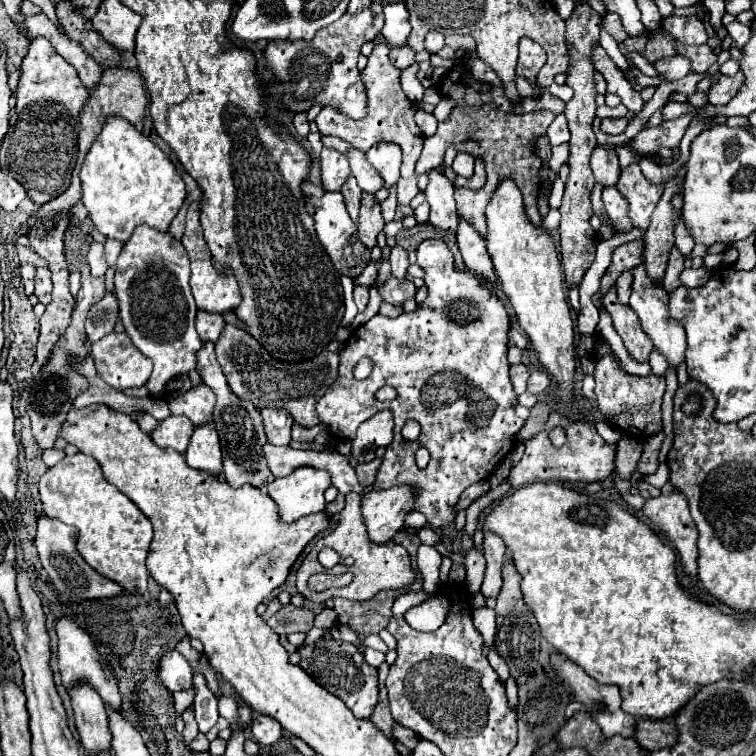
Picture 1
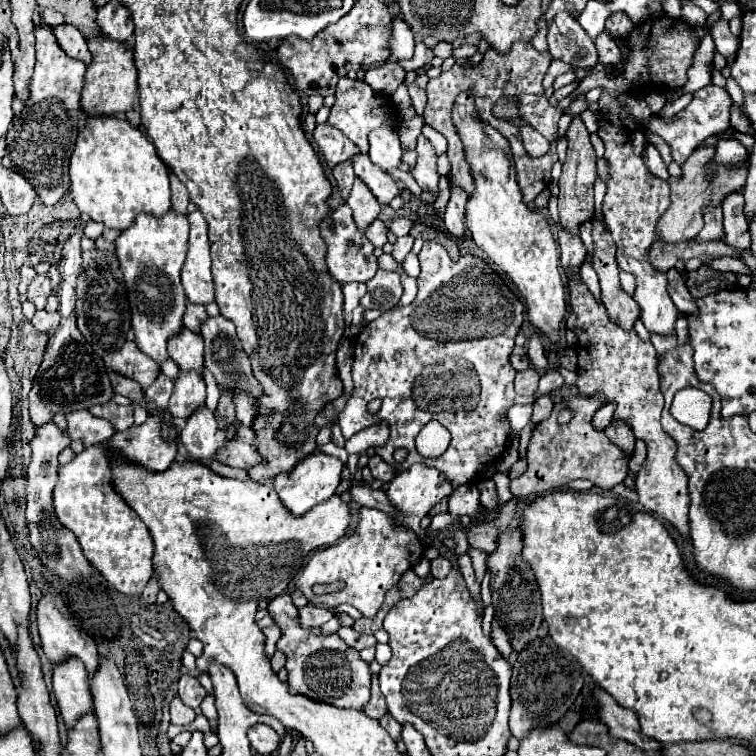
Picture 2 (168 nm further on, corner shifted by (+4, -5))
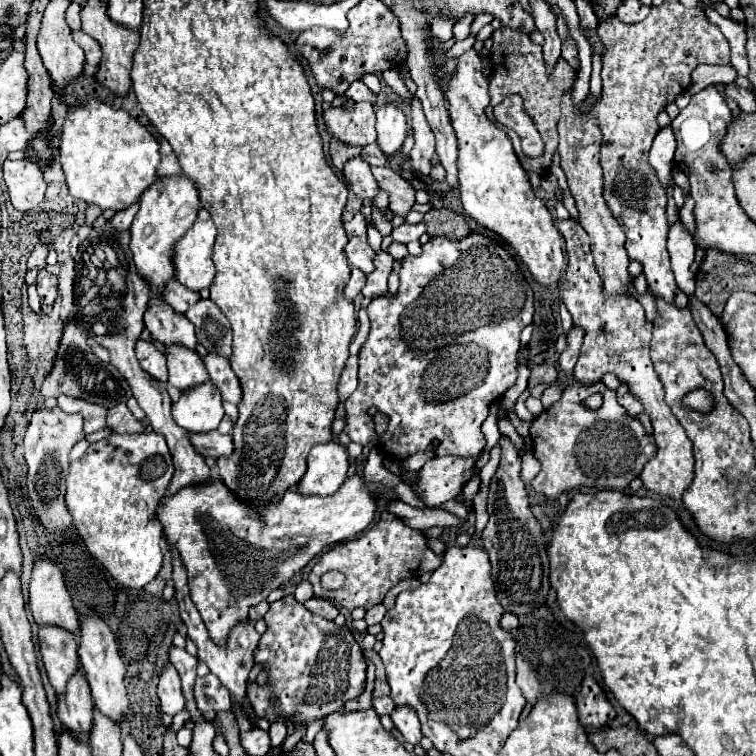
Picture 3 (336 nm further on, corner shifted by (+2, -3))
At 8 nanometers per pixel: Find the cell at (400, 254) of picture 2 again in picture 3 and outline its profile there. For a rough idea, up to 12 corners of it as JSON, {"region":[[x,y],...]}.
{"region":[[404,221],[392,231],[394,241],[410,243],[426,233],[424,221]]}

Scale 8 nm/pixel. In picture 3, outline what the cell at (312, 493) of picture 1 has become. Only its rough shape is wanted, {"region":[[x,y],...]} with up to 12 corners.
{"region":[[338,441],[308,455],[300,493],[332,495],[348,473]]}

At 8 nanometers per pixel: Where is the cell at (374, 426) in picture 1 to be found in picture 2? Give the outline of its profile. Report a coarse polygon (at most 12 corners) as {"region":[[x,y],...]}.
{"region":[[388,425],[358,431],[344,445],[348,453],[382,447],[390,437]]}

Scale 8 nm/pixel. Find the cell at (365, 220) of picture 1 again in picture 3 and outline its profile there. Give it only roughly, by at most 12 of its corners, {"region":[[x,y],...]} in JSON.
{"region":[[362,159],[344,165],[344,179],[360,199],[374,199],[378,183]]}

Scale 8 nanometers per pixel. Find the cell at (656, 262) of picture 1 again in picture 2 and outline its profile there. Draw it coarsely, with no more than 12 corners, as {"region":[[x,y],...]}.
{"region":[[714,147],[696,149],[670,177],[670,205],[658,219],[666,243],[694,239],[702,207],[740,191],[748,165],[720,167],[706,181]]}

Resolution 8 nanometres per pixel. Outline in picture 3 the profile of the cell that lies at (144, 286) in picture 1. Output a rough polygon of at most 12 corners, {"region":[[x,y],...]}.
{"region":[[184,175],[160,177],[130,227],[134,263],[162,295],[174,245],[200,199]]}

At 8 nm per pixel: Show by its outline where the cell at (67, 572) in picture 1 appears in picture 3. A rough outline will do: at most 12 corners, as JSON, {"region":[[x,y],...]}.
{"region":[[40,409],[24,435],[28,495],[62,535],[70,449],[82,415]]}

